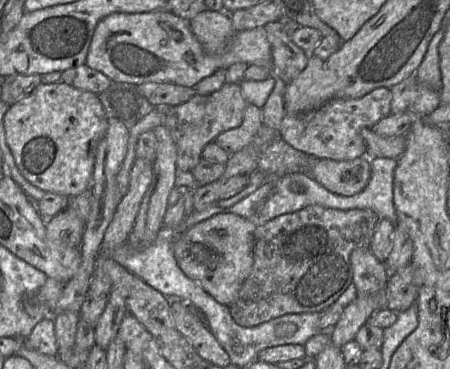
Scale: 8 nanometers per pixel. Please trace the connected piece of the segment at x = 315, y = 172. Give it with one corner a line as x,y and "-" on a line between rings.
366,157
346,161
316,159
308,174
332,193
353,196
370,181
370,161

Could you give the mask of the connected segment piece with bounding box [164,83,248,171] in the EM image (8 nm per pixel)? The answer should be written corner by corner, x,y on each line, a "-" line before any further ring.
225,83
216,92
208,95
196,93
186,103
169,107
164,125
169,129
177,146
178,171
192,171
202,158
207,144
215,142
221,133
239,127
247,106
239,83

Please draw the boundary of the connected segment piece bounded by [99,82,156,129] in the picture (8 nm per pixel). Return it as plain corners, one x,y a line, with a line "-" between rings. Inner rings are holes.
113,82
99,98
108,118
115,117
128,129
132,128
156,106
139,91
138,85
125,82

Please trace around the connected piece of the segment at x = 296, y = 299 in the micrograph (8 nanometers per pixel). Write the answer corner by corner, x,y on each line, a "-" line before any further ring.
311,205
258,226
254,233
251,273
229,306
235,323
241,327
255,327
283,315
322,312
331,307
353,284
353,250
370,247
379,221
379,215
370,209
337,210

